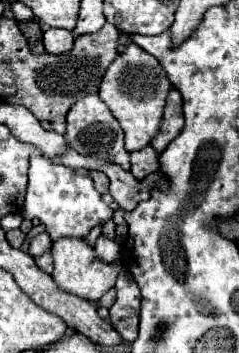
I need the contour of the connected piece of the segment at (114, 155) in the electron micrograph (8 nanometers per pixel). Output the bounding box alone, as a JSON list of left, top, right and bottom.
[65,94,129,170]

